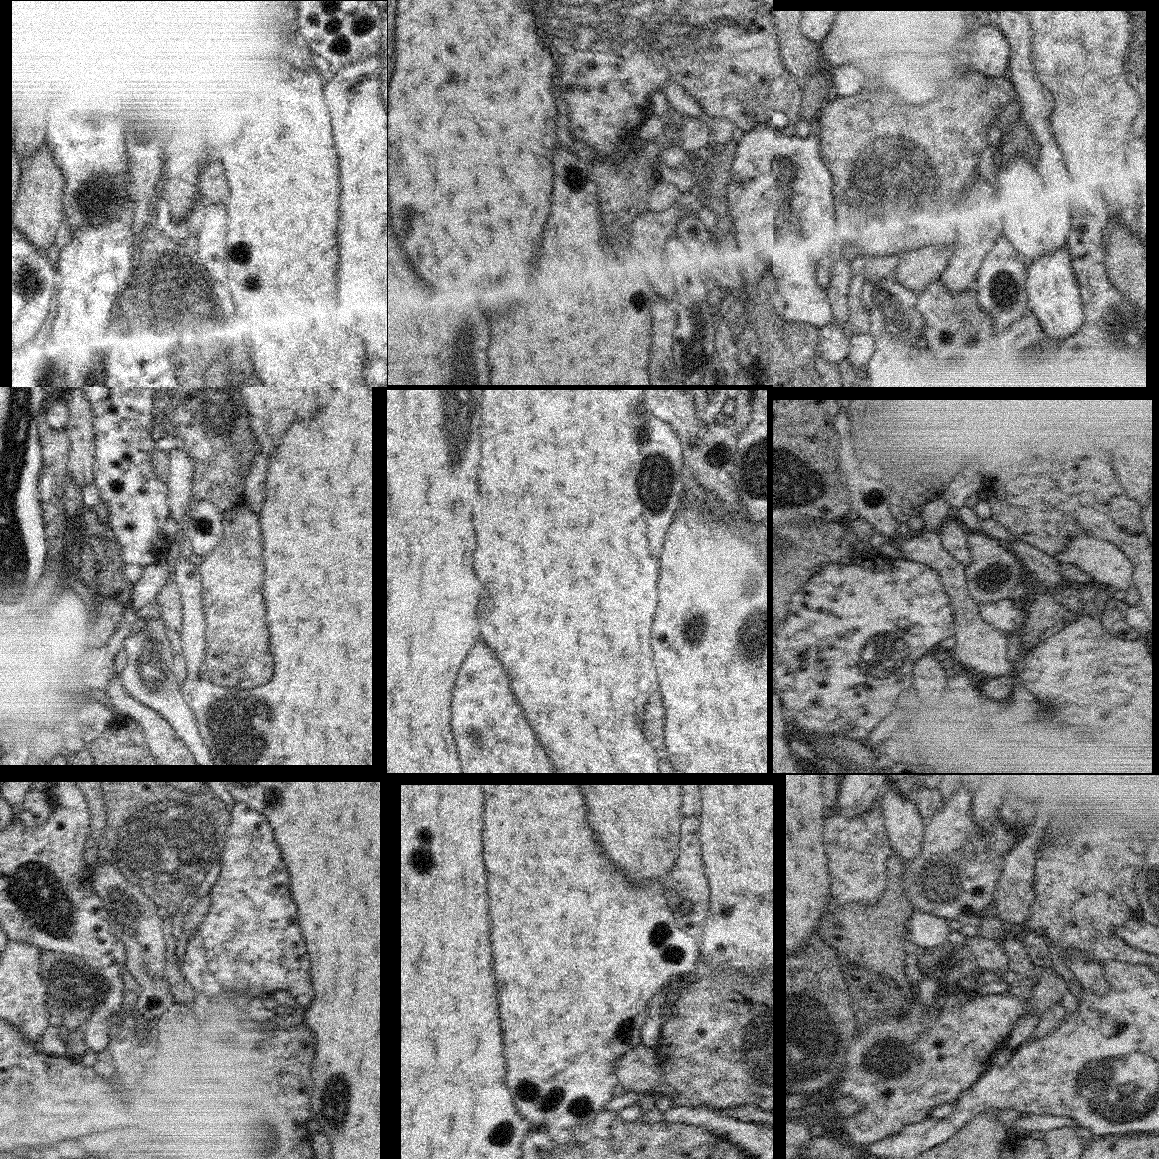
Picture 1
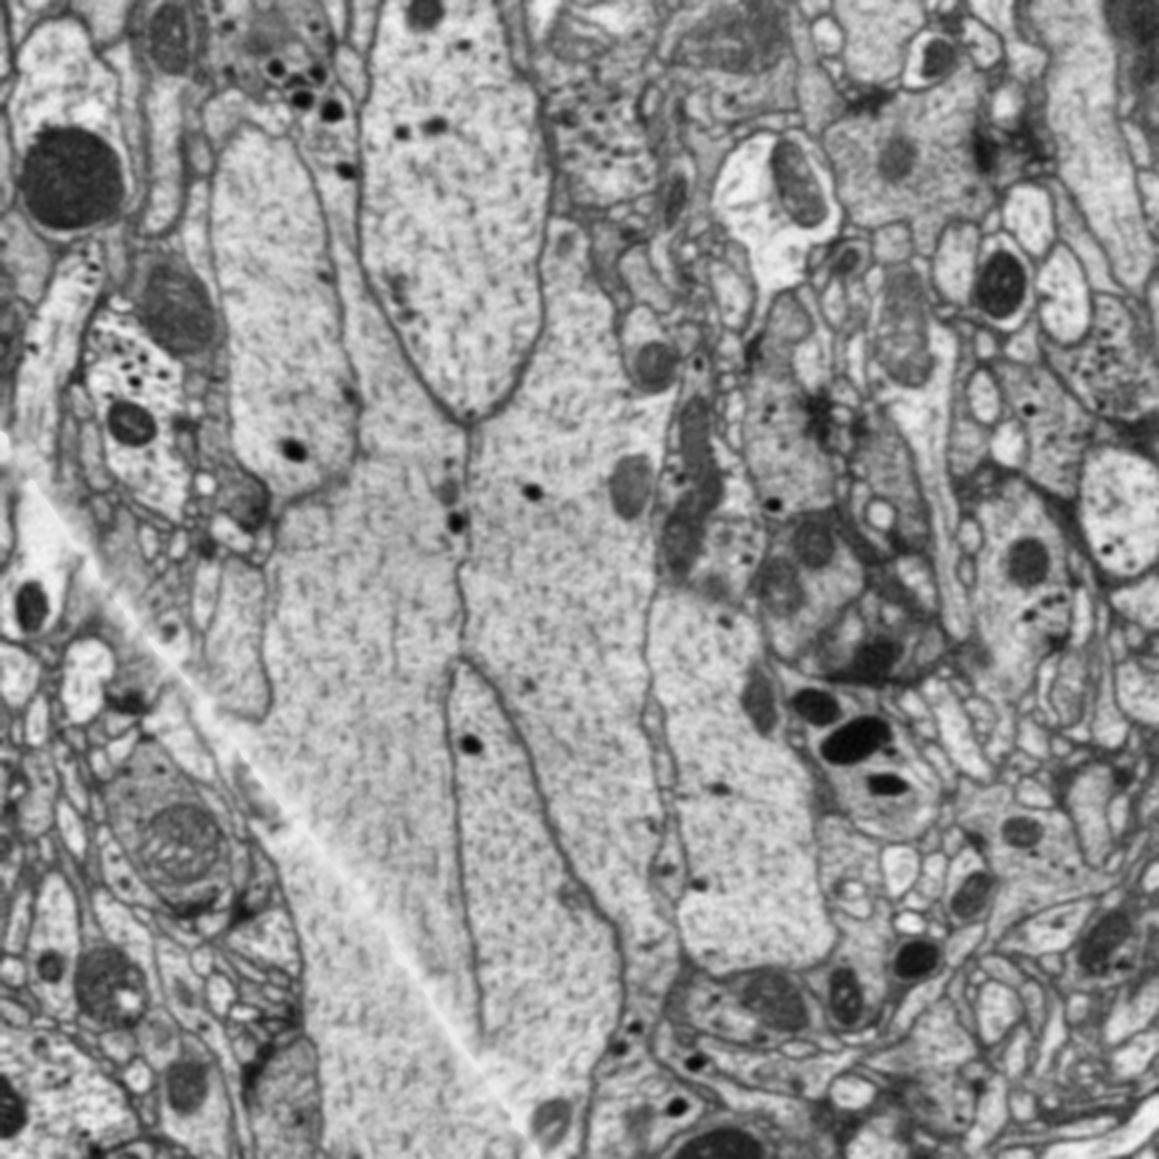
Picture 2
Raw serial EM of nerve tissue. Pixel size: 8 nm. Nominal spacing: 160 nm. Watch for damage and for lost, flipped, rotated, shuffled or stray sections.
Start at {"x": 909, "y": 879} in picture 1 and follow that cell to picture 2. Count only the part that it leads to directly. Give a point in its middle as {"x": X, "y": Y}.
{"x": 929, "y": 889}

